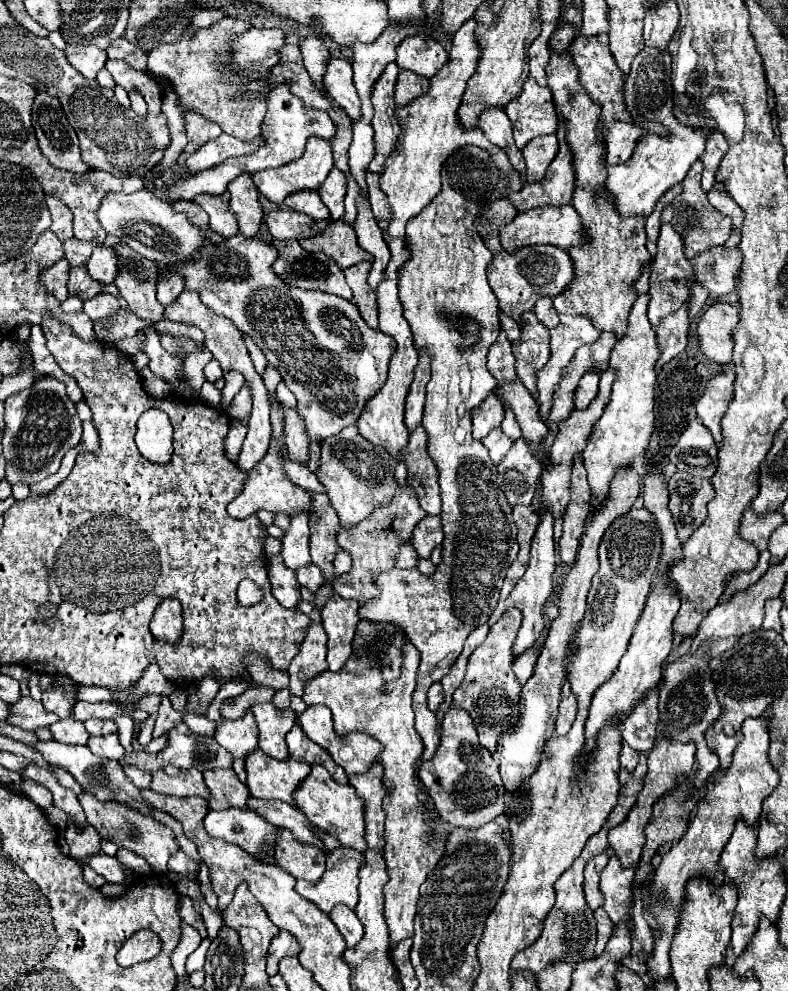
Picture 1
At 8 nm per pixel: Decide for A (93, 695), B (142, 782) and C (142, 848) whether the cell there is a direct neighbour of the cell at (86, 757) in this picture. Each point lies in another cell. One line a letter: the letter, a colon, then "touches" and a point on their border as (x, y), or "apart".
A: apart
B: touches (130, 779)
C: touches (144, 814)

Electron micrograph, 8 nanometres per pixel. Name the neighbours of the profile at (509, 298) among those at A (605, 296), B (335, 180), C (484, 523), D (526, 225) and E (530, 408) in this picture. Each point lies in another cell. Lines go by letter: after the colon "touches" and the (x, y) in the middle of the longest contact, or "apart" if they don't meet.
A: touches (572, 270)
B: apart
C: touches (486, 272)
D: touches (526, 245)
E: apart

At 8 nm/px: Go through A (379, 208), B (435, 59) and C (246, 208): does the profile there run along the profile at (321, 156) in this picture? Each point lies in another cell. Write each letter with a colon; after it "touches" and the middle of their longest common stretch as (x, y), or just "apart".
A: apart
B: apart
C: touches (255, 184)

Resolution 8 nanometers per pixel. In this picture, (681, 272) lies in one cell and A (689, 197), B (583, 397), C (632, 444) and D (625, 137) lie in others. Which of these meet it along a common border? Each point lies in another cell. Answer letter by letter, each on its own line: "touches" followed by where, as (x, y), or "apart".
A: touches (679, 235)
B: apart
C: touches (647, 310)
D: apart

